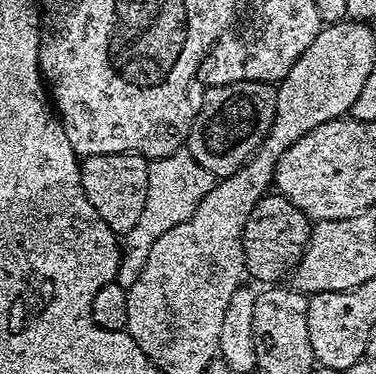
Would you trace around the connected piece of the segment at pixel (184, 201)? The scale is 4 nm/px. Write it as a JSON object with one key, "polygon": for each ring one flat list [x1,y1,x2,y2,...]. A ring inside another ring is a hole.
{"polygon":[[178,152,166,158,155,158,149,162,149,179,147,180,147,204,143,204,143,213,135,223,135,228,123,236,121,247,121,265,117,267,116,281,128,288,135,284,139,272,143,272,143,264,147,264,147,256,159,240,159,236,169,234,175,224,183,224,199,208,203,196,211,192,215,185,214,175,207,172,187,152]]}

